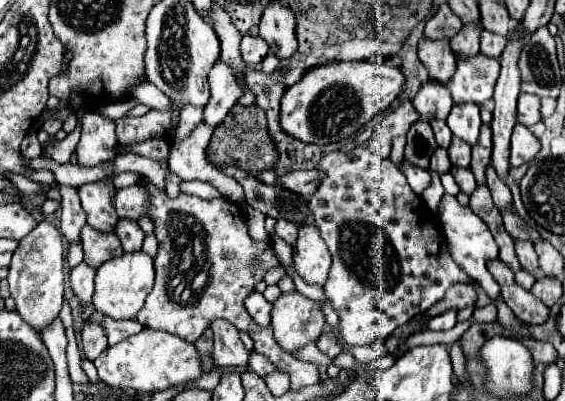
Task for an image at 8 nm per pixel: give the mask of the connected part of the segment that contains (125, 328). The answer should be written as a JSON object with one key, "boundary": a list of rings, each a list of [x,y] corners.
{"boundary":[[[98,310],[88,318],[88,322],[98,322],[98,324],[104,328],[106,338],[108,338],[108,346],[118,344],[118,342],[122,342],[122,340],[138,334],[138,332],[144,328],[138,320],[118,322],[118,320],[114,320],[114,318],[110,318],[110,316],[104,316],[104,314],[98,312]]]}

